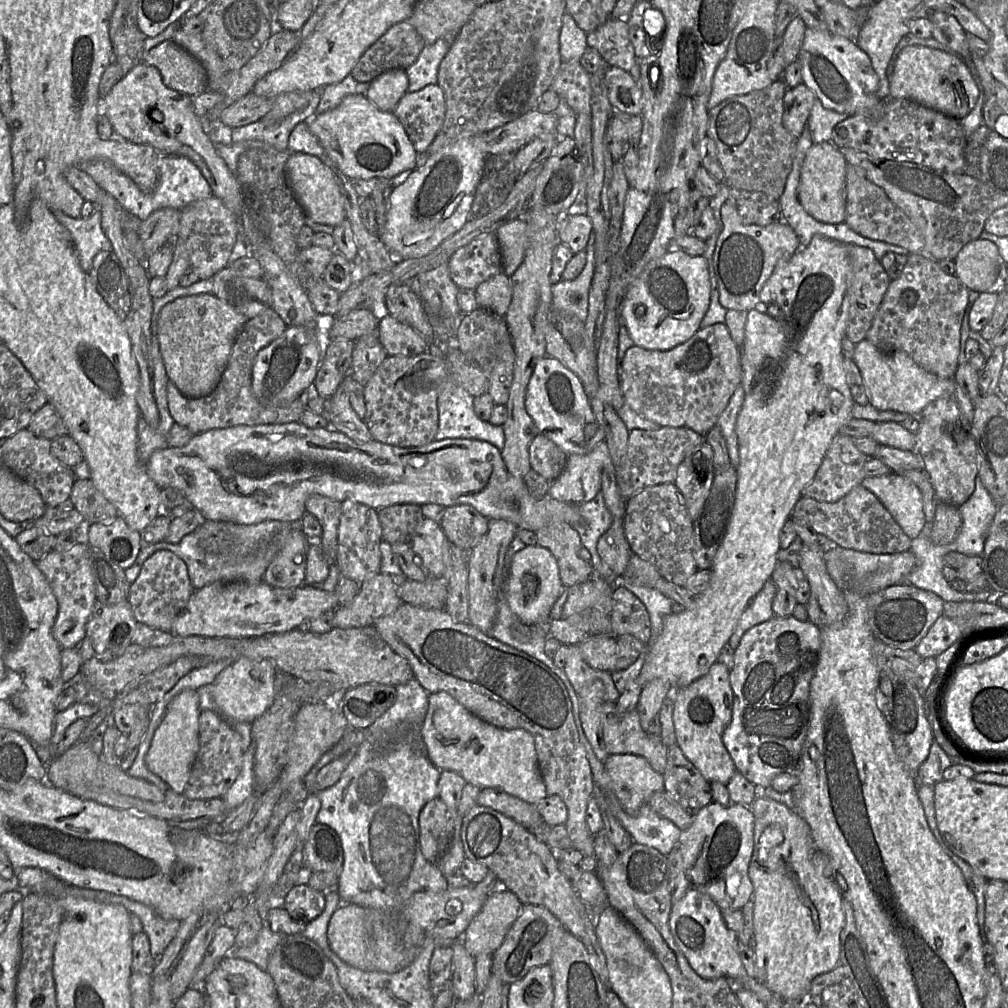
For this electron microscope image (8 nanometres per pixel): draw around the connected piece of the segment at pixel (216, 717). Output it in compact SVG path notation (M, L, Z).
M213 710L201 711L198 735L199 750L183 794L192 800L222 798L241 771L245 752L241 737L217 711Z

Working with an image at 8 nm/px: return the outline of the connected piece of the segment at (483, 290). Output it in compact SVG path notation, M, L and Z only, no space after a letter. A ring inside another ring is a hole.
M501 272L480 283L474 291L479 307L502 317L506 315L513 297L510 277Z

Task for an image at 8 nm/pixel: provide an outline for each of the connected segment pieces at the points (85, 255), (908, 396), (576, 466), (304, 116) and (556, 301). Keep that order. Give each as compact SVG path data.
M50 209L57 221L72 235L81 268L89 272L95 255L100 251L112 251L113 247L101 227L101 212L95 209L86 219L71 218L61 210Z
M867 339L855 345L853 360L856 363L867 389L869 403L878 410L897 411L910 415L919 414L929 403L942 396L953 395L961 416L971 423L974 406L970 398L954 378L940 378L920 367L906 352L891 353L880 351Z
M605 441L591 452L570 454L562 473L549 484L548 496L558 501L580 504L592 500L601 490L601 476L612 458Z
M314 90L312 100L303 108L293 112L274 125L258 120L245 126L232 129L232 142L259 140L279 151L288 149L288 139L293 128L302 121L309 121L320 102L321 90Z
M592 230L586 245L587 261L574 280L552 284L552 304L558 311L573 314L585 323L588 317L589 293L594 274L595 232Z

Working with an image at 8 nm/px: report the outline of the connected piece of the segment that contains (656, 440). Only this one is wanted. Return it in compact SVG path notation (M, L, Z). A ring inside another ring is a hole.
M661 427L651 431L641 429L629 431L626 454L619 466L615 468L620 495L625 500L629 500L646 487L674 483L677 469L688 451L704 441L705 436L685 427Z

